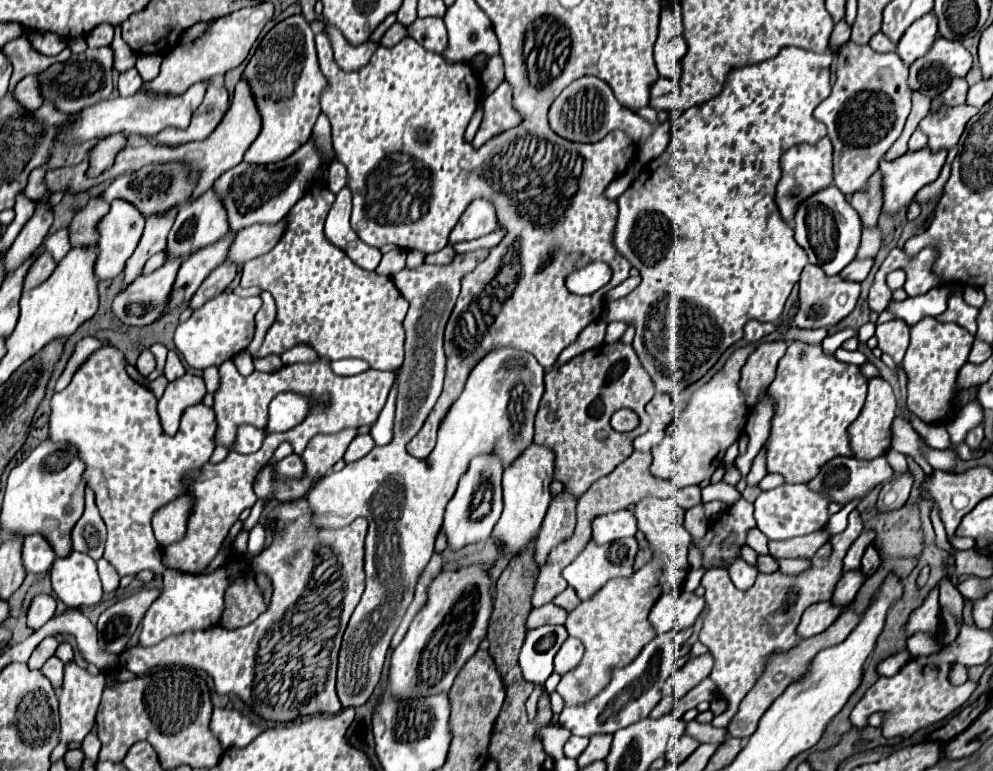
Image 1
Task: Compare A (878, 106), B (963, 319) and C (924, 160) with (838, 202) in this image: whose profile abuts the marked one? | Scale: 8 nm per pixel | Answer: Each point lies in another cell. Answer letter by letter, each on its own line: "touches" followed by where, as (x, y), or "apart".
A: touches (840, 190)
B: apart
C: apart

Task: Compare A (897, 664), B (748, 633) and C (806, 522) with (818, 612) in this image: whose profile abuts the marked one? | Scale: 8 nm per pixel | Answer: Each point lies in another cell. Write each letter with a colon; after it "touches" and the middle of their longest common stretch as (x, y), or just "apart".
A: apart
B: touches (802, 615)
C: apart

